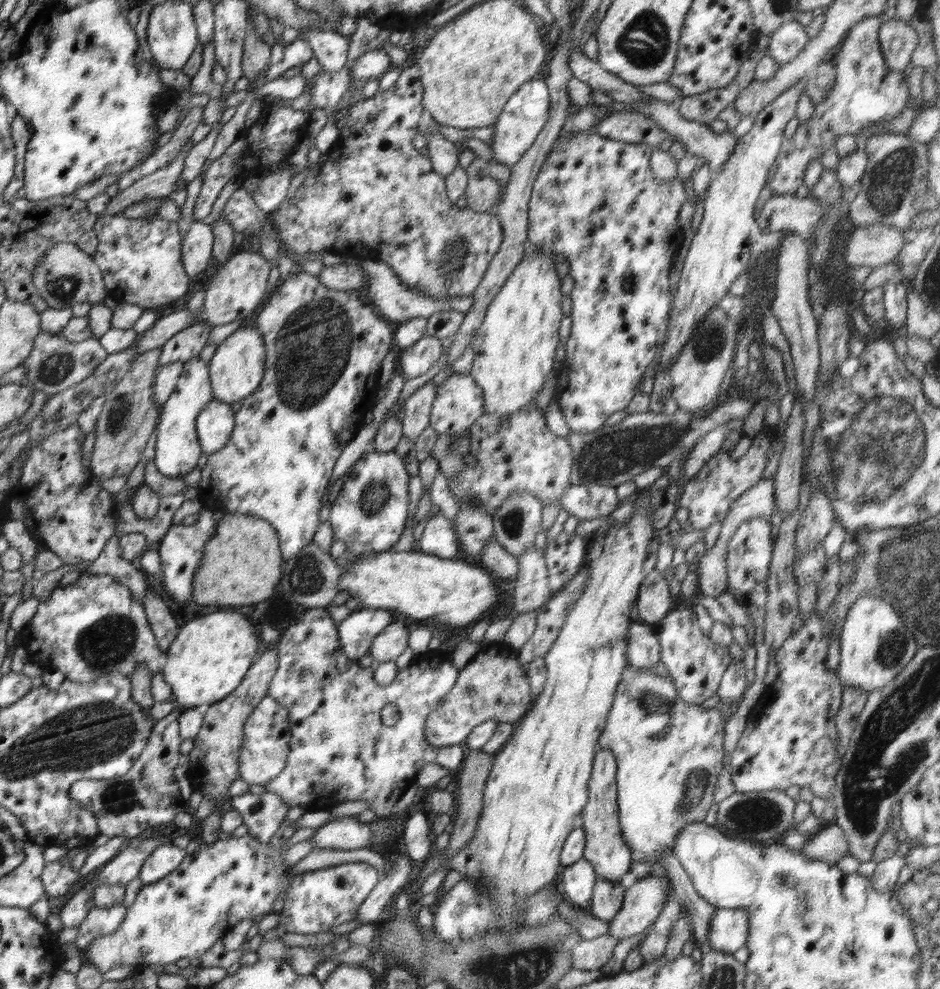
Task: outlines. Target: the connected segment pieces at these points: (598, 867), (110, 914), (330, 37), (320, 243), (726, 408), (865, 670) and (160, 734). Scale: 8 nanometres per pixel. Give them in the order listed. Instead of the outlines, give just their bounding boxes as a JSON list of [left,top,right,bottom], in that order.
[[581,748,631,883],[75,900,126,953],[298,29,350,75],[272,65,504,299],[568,398,757,487],[836,595,918,692],[68,708,186,840]]

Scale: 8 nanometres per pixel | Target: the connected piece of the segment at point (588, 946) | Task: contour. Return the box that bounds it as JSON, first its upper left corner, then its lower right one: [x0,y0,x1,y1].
[571,934,618,970]

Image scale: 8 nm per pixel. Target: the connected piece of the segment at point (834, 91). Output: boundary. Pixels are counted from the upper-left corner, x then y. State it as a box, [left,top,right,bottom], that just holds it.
[766,16,912,195]

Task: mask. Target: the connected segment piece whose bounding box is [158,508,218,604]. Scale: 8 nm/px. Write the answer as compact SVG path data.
M202 508L200 510L200 518L196 524L192 526L184 526L182 523L173 524L161 539L158 546L160 561L162 562L162 577L164 588L172 600L176 600L178 604L184 604L186 600L192 600L194 594L194 574L196 567L202 558L204 558L204 550L206 544L210 542L210 538L214 538L216 534L216 521L218 520L214 512Z

